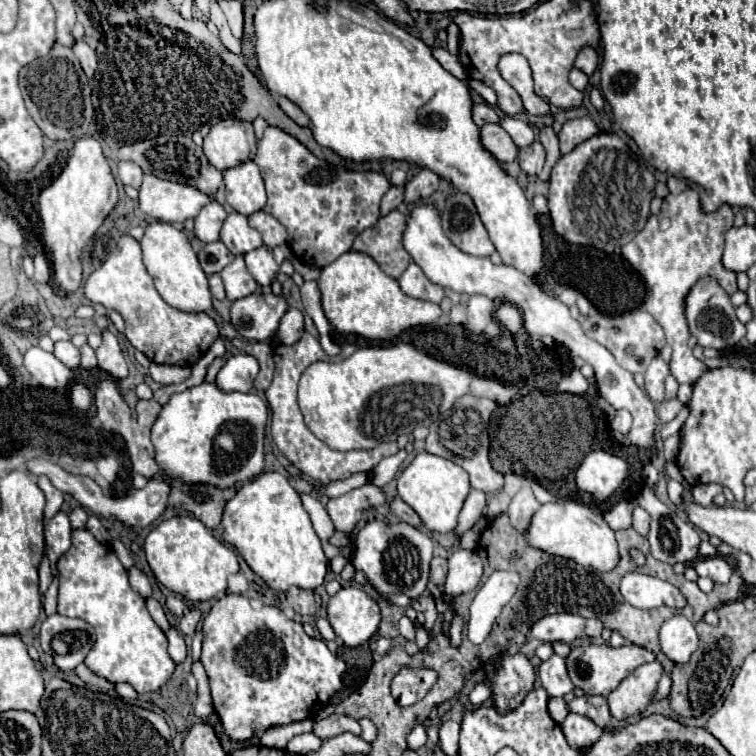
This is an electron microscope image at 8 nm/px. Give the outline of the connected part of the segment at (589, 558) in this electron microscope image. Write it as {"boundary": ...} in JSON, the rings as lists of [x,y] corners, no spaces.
{"boundary":[[[578,502],[564,504],[542,504],[538,512],[530,518],[530,528],[526,528],[524,538],[530,546],[544,550],[554,556],[570,558],[582,566],[590,566],[598,572],[610,572],[618,564],[618,546],[614,530],[604,522],[604,518],[590,506]]]}

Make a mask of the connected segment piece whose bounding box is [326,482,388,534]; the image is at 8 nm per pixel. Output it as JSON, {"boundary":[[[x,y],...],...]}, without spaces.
{"boundary":[[[366,482],[364,486],[354,488],[344,496],[332,498],[328,502],[326,510],[328,510],[336,530],[350,534],[366,508],[370,508],[372,504],[386,504],[386,502],[388,500],[386,500],[384,490],[372,482]]]}

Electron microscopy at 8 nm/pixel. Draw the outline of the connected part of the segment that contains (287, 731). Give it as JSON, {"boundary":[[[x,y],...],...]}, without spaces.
{"boundary":[[[300,720],[300,722],[294,722],[294,724],[270,728],[260,738],[260,744],[262,746],[268,746],[268,748],[280,748],[280,750],[284,750],[286,748],[286,742],[290,738],[294,738],[298,734],[304,734],[304,732],[312,732],[312,724],[314,724],[314,720]]]}

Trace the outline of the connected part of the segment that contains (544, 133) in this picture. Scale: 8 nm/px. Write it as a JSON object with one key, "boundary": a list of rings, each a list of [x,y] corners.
{"boundary":[[[544,126],[544,128],[540,130],[540,136],[538,136],[538,138],[540,138],[540,142],[544,144],[544,148],[546,148],[546,152],[548,152],[544,170],[538,174],[538,178],[540,178],[540,180],[548,180],[548,178],[550,178],[550,170],[552,170],[552,166],[554,166],[556,160],[560,158],[558,136],[556,136],[556,132],[552,130],[552,126]]]}

